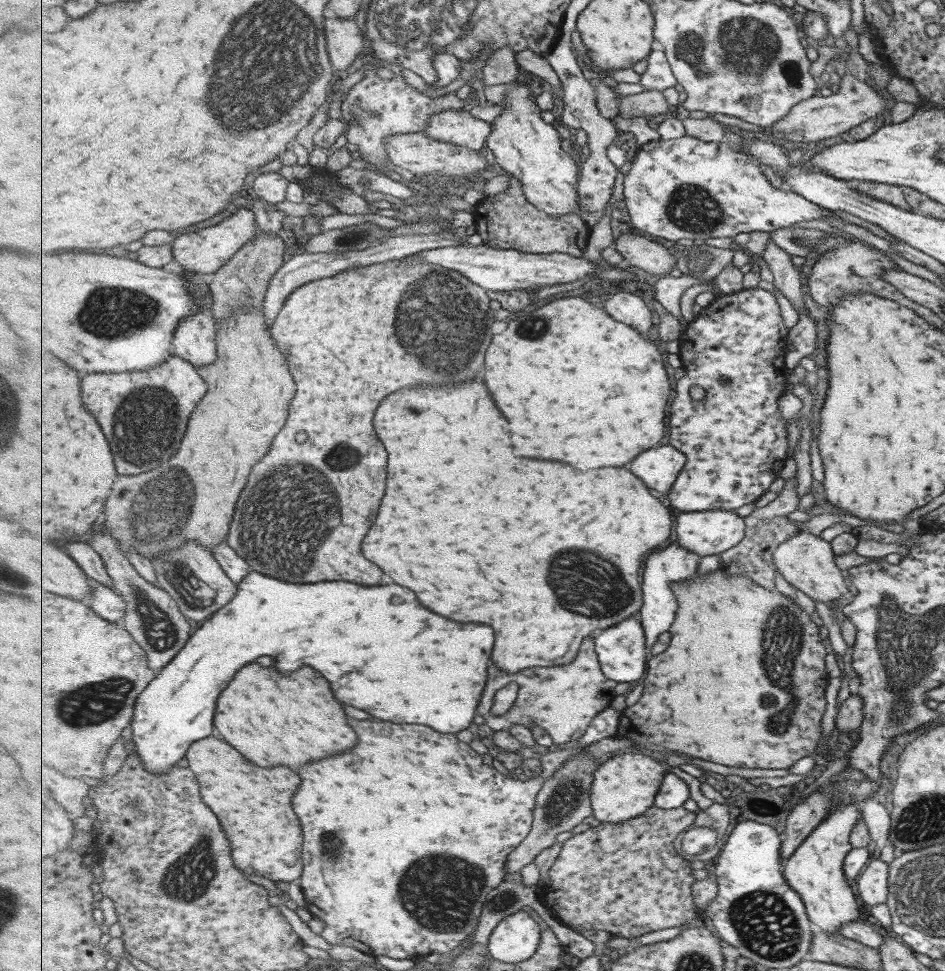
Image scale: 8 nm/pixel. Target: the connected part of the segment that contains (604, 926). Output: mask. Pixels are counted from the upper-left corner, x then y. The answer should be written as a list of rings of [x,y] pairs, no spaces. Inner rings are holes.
[[[652,806],[647,813],[631,819],[630,821],[620,823],[601,822],[600,825],[591,827],[583,833],[573,835],[571,838],[563,842],[563,847],[557,858],[556,864],[548,873],[551,876],[551,885],[544,885],[540,888],[541,901],[551,909],[553,916],[561,920],[564,925],[570,929],[577,928],[578,930],[600,930],[606,931],[613,937],[623,937],[626,939],[637,938],[644,934],[663,930],[666,928],[680,927],[686,922],[693,920],[699,916],[698,907],[694,901],[693,886],[696,882],[695,878],[691,876],[691,867],[689,867],[690,857],[680,856],[675,852],[675,840],[681,832],[686,832],[692,828],[693,823],[697,819],[697,813],[686,810],[685,808],[663,809],[659,806]]]

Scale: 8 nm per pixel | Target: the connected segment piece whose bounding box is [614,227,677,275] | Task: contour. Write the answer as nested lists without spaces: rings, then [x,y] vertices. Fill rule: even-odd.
[[[629,228],[614,240],[615,248],[625,257],[627,265],[638,268],[651,274],[669,275],[677,268],[677,259],[671,248],[645,238],[640,232]]]

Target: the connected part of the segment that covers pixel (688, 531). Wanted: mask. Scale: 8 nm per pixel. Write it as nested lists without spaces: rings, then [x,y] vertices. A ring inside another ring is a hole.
[[[734,510],[681,513],[676,520],[679,544],[699,556],[720,555],[746,537],[745,520]]]

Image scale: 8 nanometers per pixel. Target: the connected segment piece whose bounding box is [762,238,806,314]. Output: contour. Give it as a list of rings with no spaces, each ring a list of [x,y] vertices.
[[[771,238],[762,258],[774,276],[773,284],[775,287],[790,301],[795,309],[801,310],[801,314],[806,314],[803,301],[801,301],[798,267],[791,262],[789,252],[785,252],[781,246],[777,246],[775,240]]]

